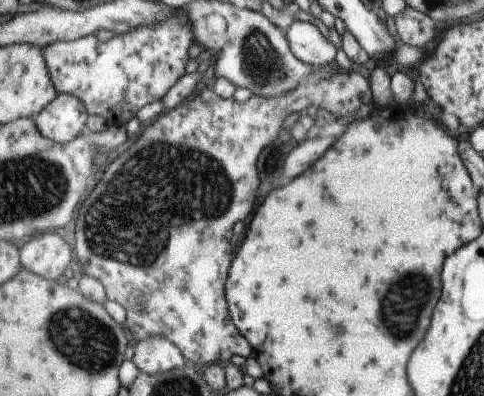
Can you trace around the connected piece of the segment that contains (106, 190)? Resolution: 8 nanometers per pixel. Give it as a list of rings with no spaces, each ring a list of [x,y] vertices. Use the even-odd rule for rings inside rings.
[[[347,72],[346,74],[334,74],[325,82],[320,82],[317,86],[314,82],[306,82],[297,86],[296,90],[291,90],[288,94],[277,94],[277,96],[266,95],[265,98],[251,98],[245,102],[237,102],[233,98],[221,98],[212,89],[205,88],[204,91],[191,98],[189,102],[177,106],[174,110],[166,111],[159,120],[155,120],[151,126],[147,126],[141,137],[133,144],[131,150],[127,150],[125,154],[121,154],[117,158],[117,162],[111,162],[111,166],[107,168],[107,172],[103,174],[103,180],[97,184],[97,188],[93,190],[93,194],[85,200],[79,220],[77,220],[77,232],[75,232],[75,245],[77,246],[77,263],[84,274],[91,274],[97,280],[103,282],[107,294],[111,300],[117,300],[119,304],[123,304],[129,314],[129,331],[133,343],[139,343],[149,336],[163,336],[169,338],[184,354],[184,358],[191,360],[194,364],[200,367],[213,365],[216,363],[226,365],[230,364],[230,358],[233,356],[245,357],[245,359],[255,356],[255,348],[248,339],[237,328],[236,323],[232,320],[228,308],[228,284],[227,276],[232,267],[233,260],[233,246],[229,242],[229,238],[233,238],[233,228],[237,222],[243,222],[249,218],[249,214],[253,212],[253,204],[257,200],[257,190],[259,190],[259,158],[261,152],[272,141],[277,140],[283,128],[283,122],[295,114],[295,112],[305,112],[306,108],[311,105],[320,105],[330,114],[338,117],[347,116],[353,112],[357,112],[363,104],[372,105],[375,107],[375,98],[371,94],[371,86],[369,80],[357,72]]]

